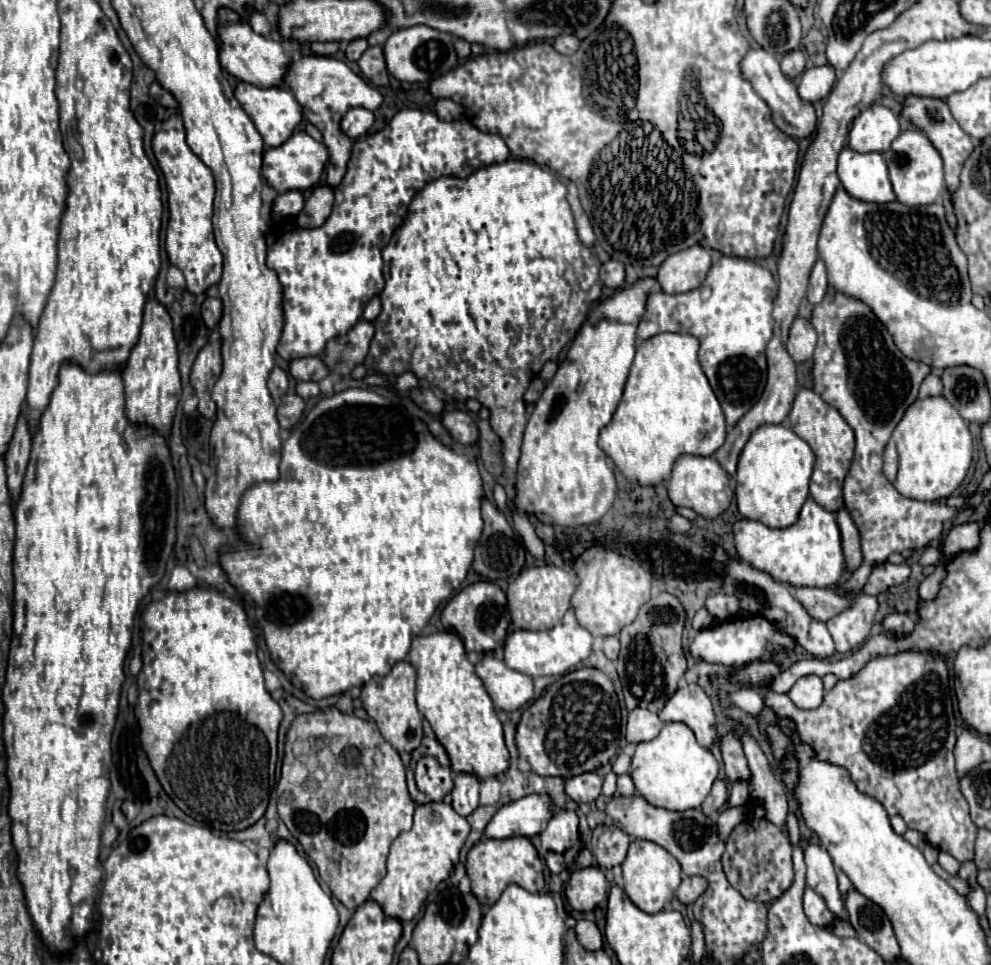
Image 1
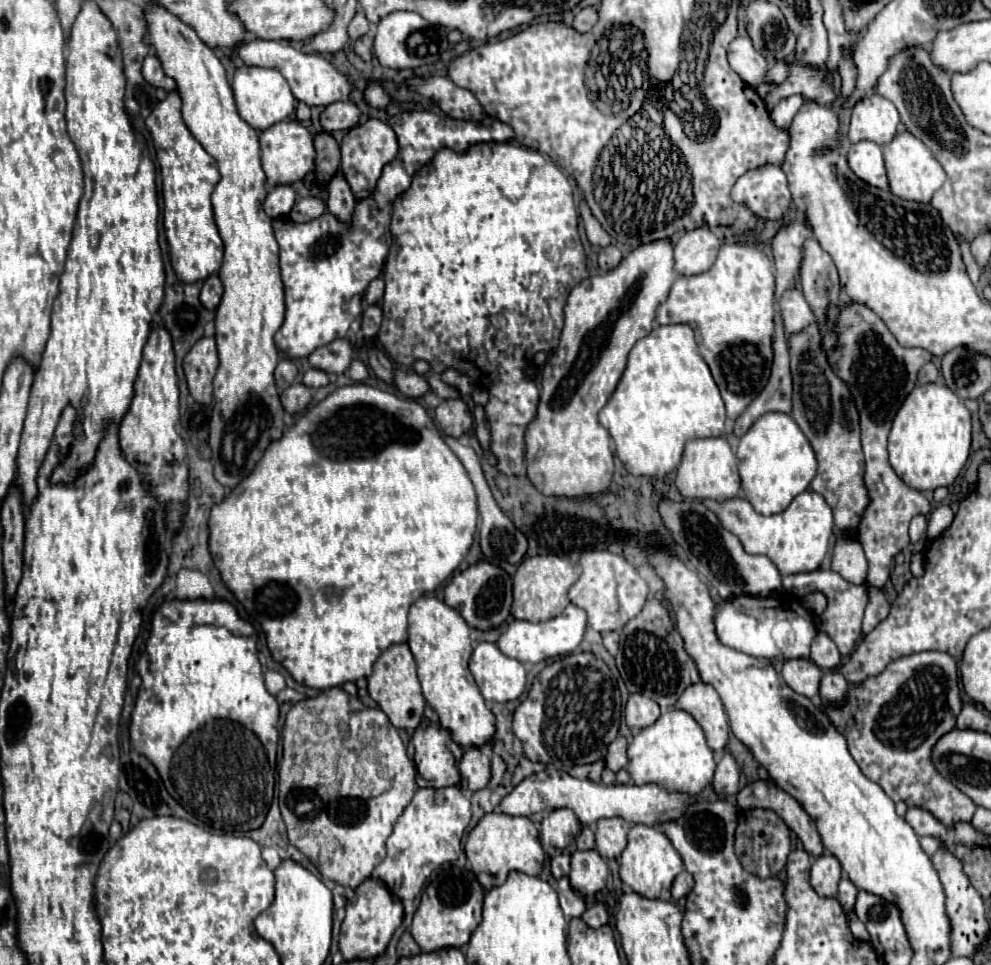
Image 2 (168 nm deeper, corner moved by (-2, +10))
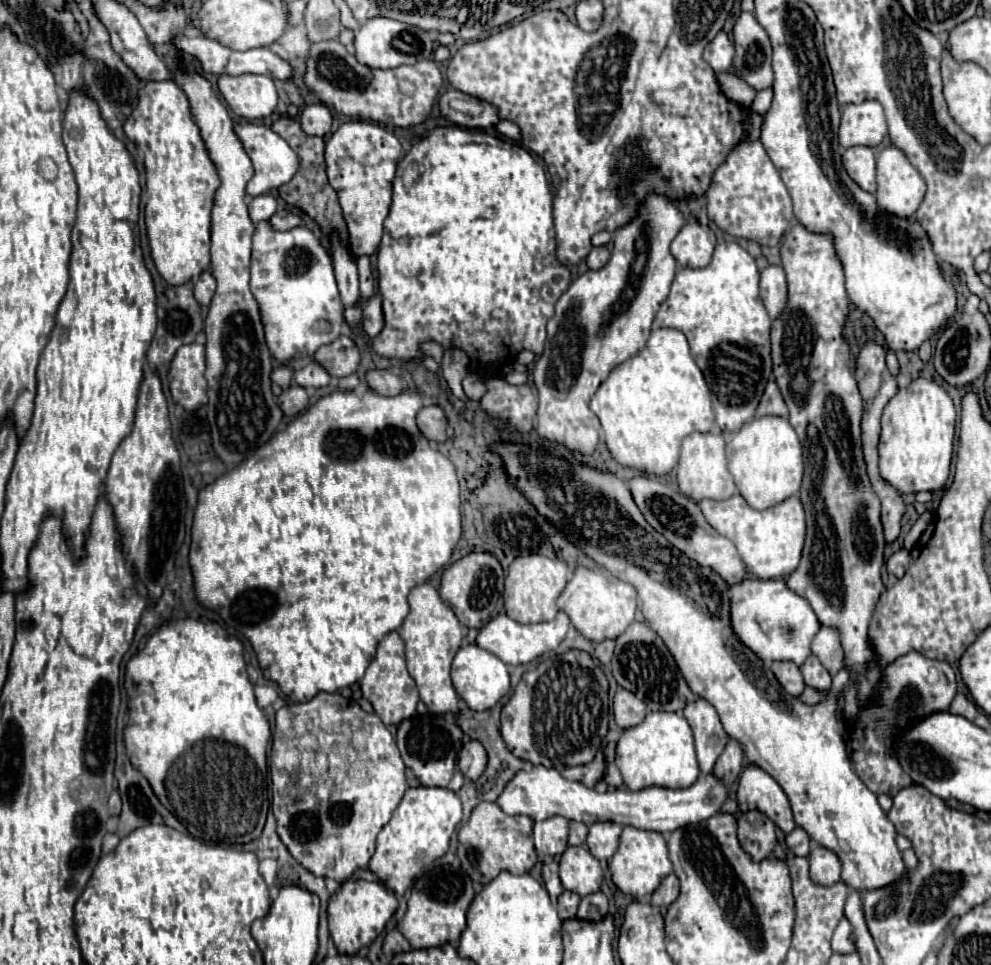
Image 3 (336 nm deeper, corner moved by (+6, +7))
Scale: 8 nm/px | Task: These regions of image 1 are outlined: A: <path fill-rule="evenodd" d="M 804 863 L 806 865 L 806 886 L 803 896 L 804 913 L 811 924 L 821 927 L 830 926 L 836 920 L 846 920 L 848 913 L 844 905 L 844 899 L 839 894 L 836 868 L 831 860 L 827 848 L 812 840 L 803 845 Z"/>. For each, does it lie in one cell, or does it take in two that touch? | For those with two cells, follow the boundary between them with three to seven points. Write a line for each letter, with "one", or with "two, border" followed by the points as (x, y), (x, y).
A: two, border (806, 886), (812, 887), (825, 900), (826, 905), (836, 919)

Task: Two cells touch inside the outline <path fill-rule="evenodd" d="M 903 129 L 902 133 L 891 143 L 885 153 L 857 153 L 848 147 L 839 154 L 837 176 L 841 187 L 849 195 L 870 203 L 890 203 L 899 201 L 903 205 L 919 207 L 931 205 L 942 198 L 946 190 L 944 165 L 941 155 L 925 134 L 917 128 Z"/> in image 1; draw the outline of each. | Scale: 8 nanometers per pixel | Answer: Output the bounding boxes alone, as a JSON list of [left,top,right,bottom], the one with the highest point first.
[[882,127,946,207],[837,147,896,204]]

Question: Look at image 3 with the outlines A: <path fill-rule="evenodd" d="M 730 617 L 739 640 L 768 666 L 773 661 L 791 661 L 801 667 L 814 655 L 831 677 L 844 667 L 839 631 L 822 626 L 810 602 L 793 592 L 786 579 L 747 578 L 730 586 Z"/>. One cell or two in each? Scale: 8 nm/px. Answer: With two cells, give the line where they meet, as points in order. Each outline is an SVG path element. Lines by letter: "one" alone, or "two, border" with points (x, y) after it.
A: two, border (822, 626), (811, 640), (810, 649), (812, 654)

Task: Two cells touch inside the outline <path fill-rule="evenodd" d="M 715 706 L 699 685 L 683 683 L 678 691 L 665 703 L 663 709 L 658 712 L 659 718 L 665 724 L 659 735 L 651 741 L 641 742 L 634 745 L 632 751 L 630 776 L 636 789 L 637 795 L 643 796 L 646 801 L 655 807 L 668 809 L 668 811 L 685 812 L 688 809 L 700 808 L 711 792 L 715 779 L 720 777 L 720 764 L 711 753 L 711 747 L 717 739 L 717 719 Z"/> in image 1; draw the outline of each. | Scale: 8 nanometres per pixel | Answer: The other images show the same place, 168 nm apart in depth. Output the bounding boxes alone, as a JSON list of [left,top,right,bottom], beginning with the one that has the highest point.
[[658,683,717,749],[630,723,720,812]]

